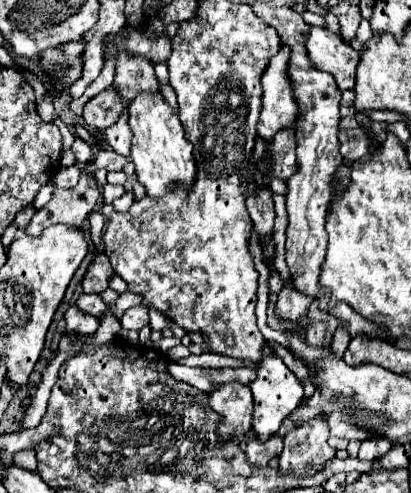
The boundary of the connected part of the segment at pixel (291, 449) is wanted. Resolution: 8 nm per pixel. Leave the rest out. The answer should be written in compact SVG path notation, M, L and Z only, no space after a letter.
M323 418L305 422L285 436L283 452L279 454L279 470L283 474L295 472L299 476L311 474L325 466L335 456L335 450L327 444L329 430Z

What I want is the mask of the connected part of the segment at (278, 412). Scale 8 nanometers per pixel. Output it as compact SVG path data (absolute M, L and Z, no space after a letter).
M269 354L263 358L259 370L257 370L257 378L249 384L251 392L253 392L253 400L255 400L255 410L253 410L253 430L257 432L259 440L267 440L269 436L273 436L283 418L289 416L303 400L303 384L301 380L285 366L285 362L277 356L277 354Z

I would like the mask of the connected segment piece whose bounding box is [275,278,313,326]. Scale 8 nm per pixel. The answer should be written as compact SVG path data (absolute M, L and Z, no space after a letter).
M287 278L283 284L283 290L279 292L275 316L283 322L293 322L295 326L299 326L299 318L307 316L311 302L313 302L313 298L299 292L293 284L293 278Z

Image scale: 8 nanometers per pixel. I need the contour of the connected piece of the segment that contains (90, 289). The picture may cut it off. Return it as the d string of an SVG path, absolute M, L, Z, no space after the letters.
M97 254L95 260L91 262L83 282L81 282L81 288L85 294L99 294L103 292L107 286L109 286L109 280L113 276L113 268L109 264L109 258L107 254Z

